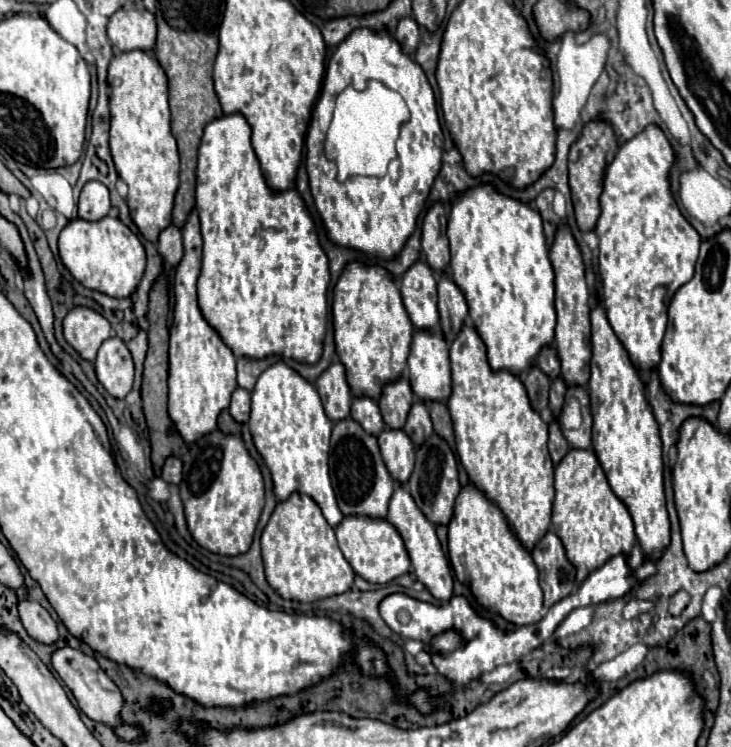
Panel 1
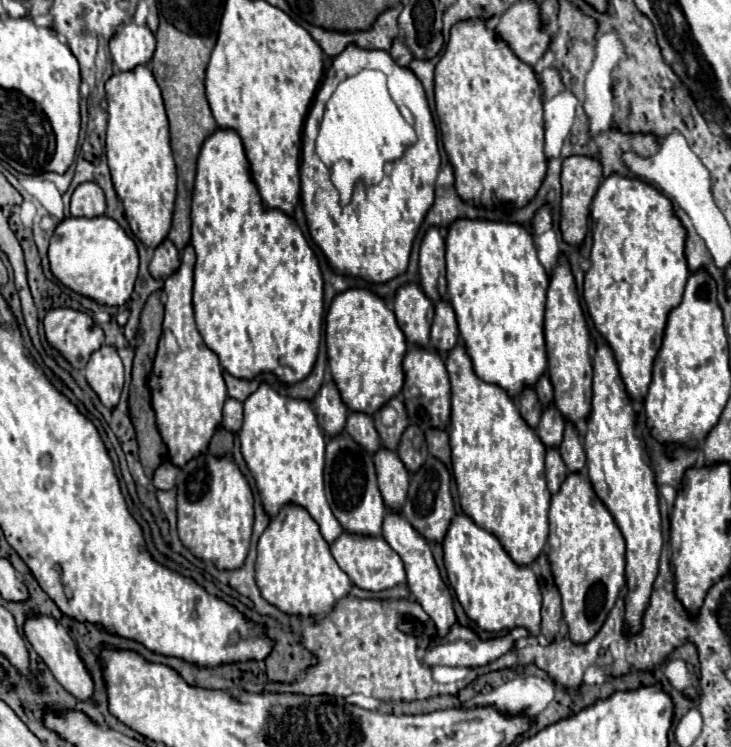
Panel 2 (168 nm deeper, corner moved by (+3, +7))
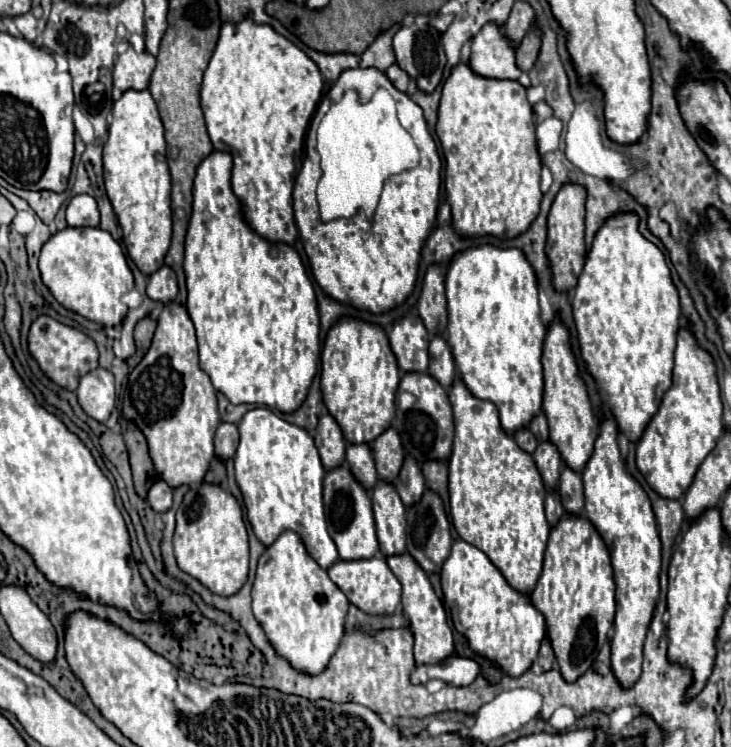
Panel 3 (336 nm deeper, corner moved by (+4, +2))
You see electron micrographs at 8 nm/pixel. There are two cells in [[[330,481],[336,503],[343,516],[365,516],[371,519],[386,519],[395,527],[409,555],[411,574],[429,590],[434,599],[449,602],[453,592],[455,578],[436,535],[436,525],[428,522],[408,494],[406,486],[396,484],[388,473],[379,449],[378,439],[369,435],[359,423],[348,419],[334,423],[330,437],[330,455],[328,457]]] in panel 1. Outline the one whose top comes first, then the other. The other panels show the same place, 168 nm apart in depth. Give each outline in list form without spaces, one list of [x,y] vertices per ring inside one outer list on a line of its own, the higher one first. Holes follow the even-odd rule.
[[[350,416],[348,419],[342,419],[333,424],[328,466],[336,503],[343,516],[387,518],[388,506],[394,495],[396,481],[391,478],[391,474],[383,463],[378,439],[374,435],[367,434]]]
[[[396,484],[394,495],[389,502],[386,520],[391,523],[392,527],[395,527],[400,538],[403,539],[411,563],[411,574],[429,590],[434,599],[444,603],[449,602],[454,594],[455,578],[450,568],[450,562],[448,562],[447,552],[443,551],[439,543],[436,525],[424,518],[423,513],[416,506],[415,501],[408,494],[408,490],[403,484]]]

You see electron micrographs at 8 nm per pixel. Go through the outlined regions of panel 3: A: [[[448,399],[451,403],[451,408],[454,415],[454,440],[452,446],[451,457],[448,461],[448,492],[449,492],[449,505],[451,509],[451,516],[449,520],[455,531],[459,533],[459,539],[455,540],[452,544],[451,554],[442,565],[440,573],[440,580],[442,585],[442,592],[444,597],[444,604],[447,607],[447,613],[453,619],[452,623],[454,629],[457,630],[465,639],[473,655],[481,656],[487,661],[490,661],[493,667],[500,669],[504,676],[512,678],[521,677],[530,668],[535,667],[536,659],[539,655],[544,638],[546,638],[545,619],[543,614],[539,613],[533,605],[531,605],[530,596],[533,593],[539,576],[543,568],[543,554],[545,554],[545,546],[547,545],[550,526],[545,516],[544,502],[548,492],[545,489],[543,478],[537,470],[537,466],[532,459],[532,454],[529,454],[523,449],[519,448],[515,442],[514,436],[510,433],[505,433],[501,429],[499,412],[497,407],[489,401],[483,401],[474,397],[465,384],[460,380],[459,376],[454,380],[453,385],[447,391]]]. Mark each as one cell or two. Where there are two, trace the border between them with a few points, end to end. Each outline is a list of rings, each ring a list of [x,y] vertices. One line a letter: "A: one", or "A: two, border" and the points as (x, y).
A: two, border (460, 537), (462, 540), (476, 546), (513, 588), (529, 596)

